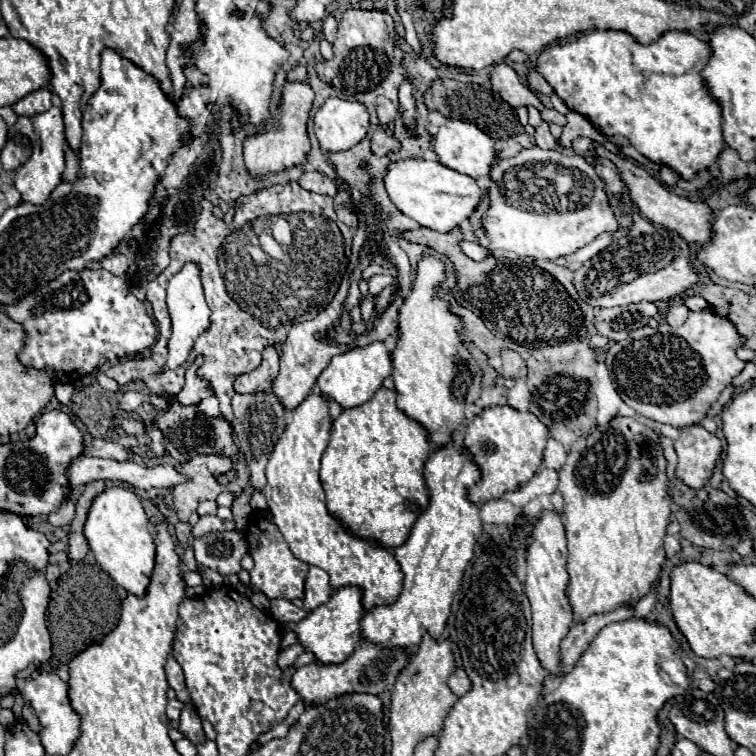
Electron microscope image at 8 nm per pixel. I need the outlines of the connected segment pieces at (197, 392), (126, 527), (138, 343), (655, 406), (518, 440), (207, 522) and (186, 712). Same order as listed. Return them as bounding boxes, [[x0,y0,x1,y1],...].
[[176,356,212,405],[84,487,156,597],[2,267,158,383],[606,313,746,427],[462,405,548,505],[192,515,234,537],[180,703,206,743]]

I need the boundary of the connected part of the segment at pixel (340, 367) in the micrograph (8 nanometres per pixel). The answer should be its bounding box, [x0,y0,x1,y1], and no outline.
[316,341,392,409]

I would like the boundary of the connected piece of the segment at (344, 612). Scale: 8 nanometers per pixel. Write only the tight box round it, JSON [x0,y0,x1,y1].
[294,585,364,663]

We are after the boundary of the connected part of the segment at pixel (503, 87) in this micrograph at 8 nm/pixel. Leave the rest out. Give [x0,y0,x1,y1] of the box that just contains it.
[492,63,544,109]

